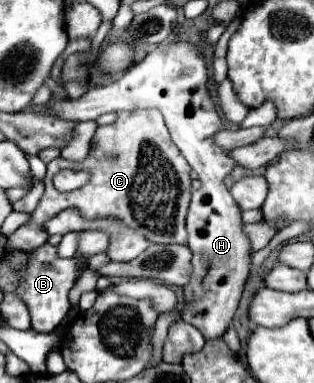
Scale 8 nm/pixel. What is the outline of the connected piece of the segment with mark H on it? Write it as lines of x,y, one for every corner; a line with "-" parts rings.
179,39
151,49
119,79
89,89
79,99
43,105
43,111
37,113
73,121
91,121
103,113
121,109
131,111
155,107
163,113
173,143
179,147
181,155
189,161
203,183
201,189
193,191
191,207
187,213
187,245
193,251
193,271
189,275
189,283
181,287
185,295
181,319
195,325
205,339
217,339
231,325
245,281
249,277
251,257
255,251
251,249
251,241
243,231
243,211
223,183
223,179
235,169
235,163
227,149
213,143
213,135
223,131
223,119
219,117
215,103
207,91
207,81
207,63
201,49
193,41

